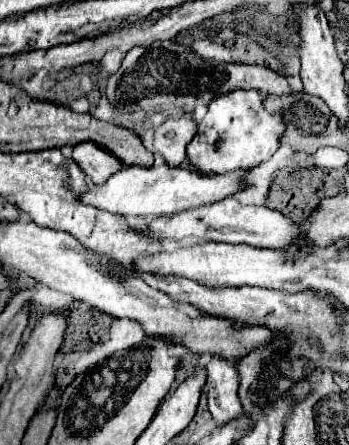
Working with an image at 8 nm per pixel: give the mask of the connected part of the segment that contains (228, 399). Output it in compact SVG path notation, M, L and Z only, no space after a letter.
M207 358L207 396L209 396L209 412L217 426L223 426L231 420L243 416L243 408L239 406L237 388L239 376L235 374L235 366L221 358Z

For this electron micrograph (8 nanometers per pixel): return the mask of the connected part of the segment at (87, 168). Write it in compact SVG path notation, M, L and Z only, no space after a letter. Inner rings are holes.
M79 142L73 148L73 160L95 184L105 182L111 174L115 174L115 170L123 168L123 164L113 154L107 154L107 150L103 150L95 142Z

